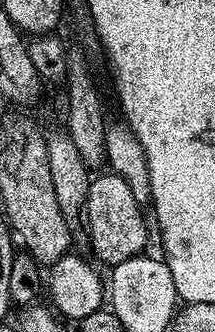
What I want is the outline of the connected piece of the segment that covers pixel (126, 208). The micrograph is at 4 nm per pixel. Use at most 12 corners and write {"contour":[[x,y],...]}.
{"contour":[[124,177],[91,178],[84,215],[99,264],[147,250]]}

